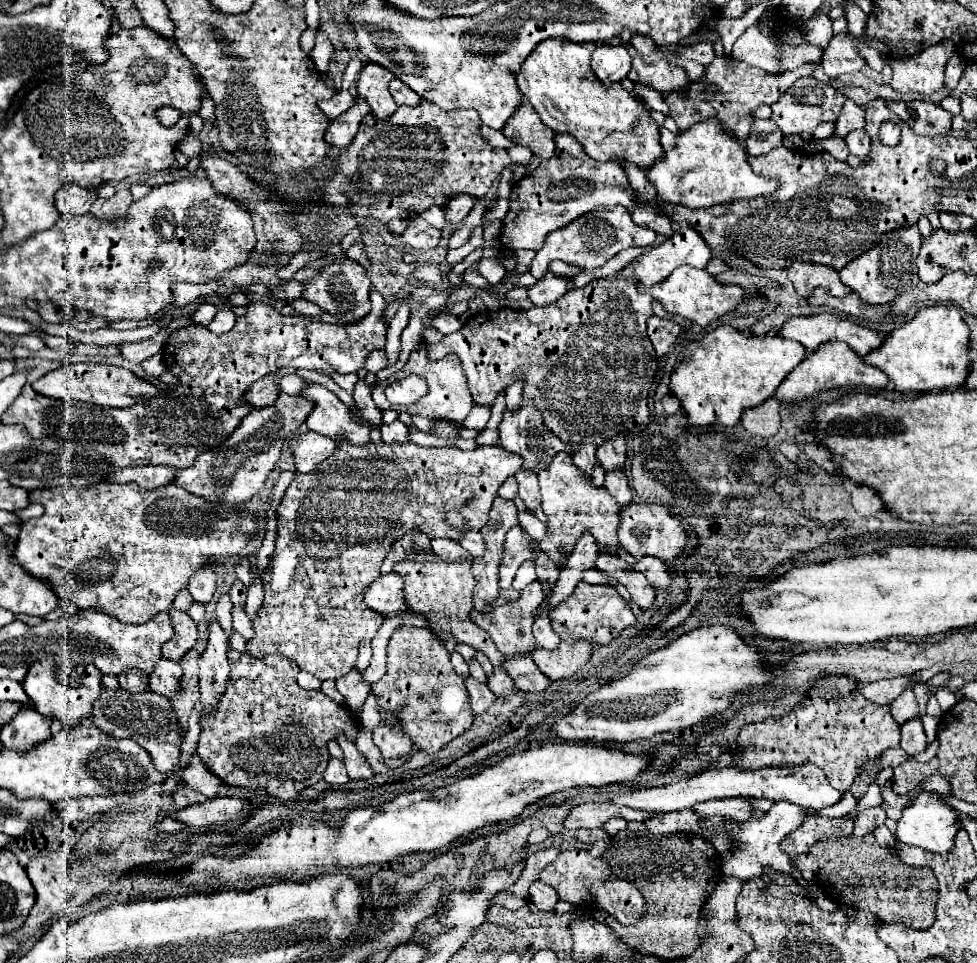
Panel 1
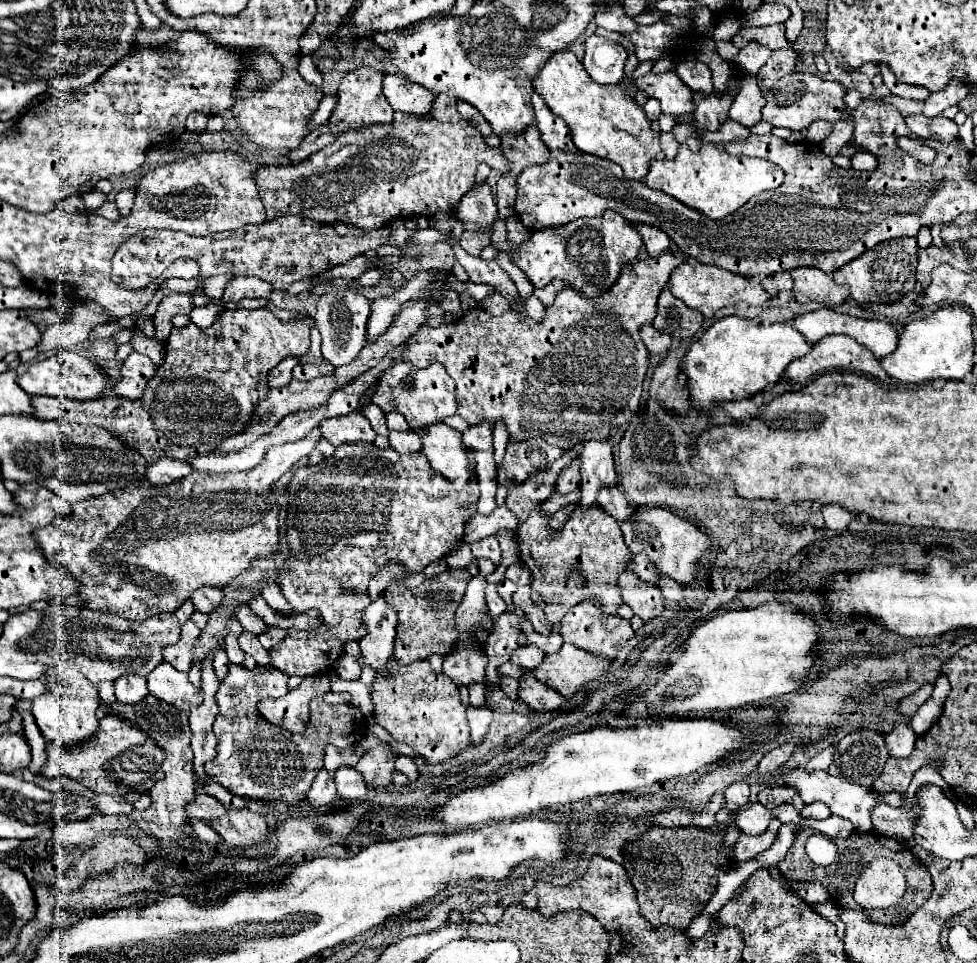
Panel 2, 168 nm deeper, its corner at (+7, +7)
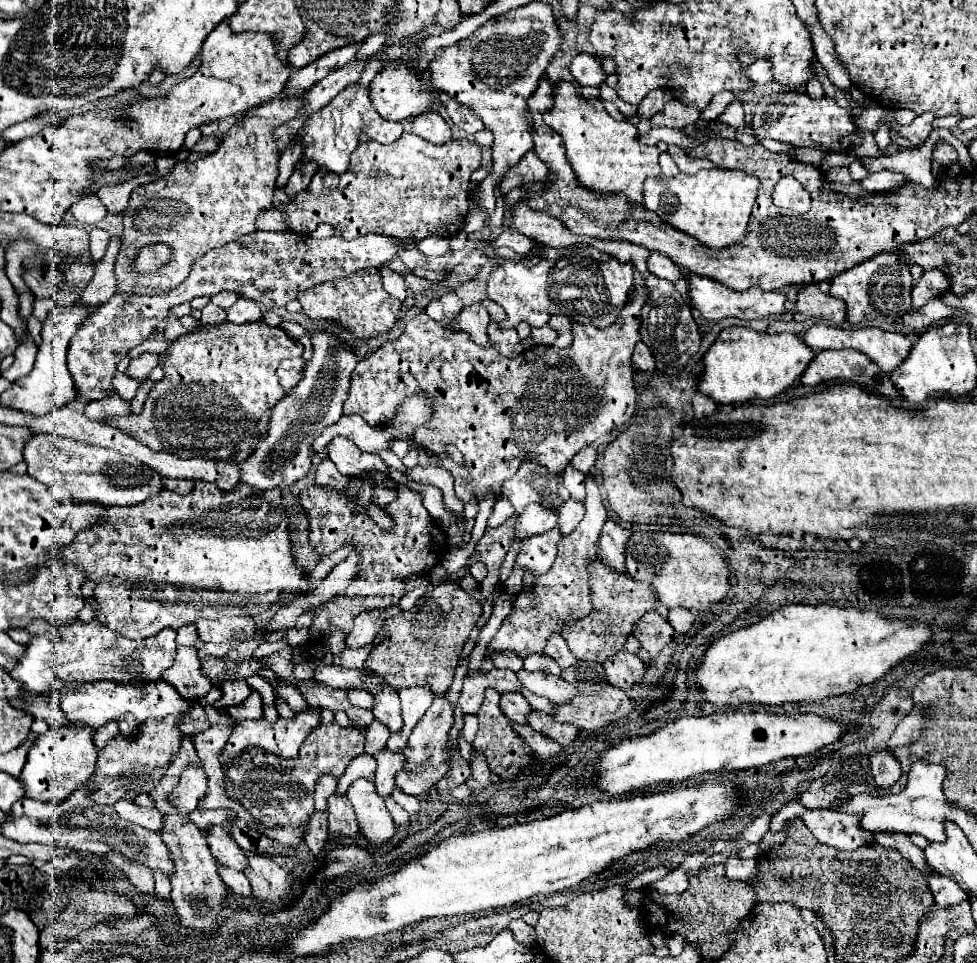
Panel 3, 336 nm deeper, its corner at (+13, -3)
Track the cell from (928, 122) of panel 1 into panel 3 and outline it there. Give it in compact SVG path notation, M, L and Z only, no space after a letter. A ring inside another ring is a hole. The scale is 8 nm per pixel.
M939 140L939 142L935 144L935 148L933 148L933 160L939 162L941 166L945 166L945 164L949 166L951 162L957 160L957 150L955 150L949 142Z

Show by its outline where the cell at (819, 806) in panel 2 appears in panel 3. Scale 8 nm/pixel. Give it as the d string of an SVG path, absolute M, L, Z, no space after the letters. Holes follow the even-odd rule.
M831 808L805 810L801 814L803 824L817 836L819 842L837 850L855 850L863 844L871 844L871 832L863 832L857 822L859 816L835 812Z

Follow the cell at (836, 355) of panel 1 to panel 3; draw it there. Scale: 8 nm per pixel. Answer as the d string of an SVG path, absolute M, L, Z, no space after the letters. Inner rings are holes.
M823 350L817 352L803 376L799 378L803 386L815 386L825 380L855 380L859 386L871 388L885 398L897 398L897 390L889 380L889 374L879 372L867 356L855 350Z

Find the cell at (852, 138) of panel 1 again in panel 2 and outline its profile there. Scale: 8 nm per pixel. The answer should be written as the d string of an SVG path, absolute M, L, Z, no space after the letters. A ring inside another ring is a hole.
M855 152L851 162L853 162L851 168L859 170L859 172L871 172L871 170L877 168L877 160L875 160L875 156L871 152Z

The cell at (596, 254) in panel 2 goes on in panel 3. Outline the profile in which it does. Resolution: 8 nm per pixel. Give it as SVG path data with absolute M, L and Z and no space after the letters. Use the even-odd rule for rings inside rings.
M537 244L517 260L503 260L487 278L487 296L503 306L509 316L507 322L503 322L503 328L513 328L521 320L527 320L531 326L543 326L553 314L605 328L619 316L631 288L633 264L623 264L589 244L567 248Z

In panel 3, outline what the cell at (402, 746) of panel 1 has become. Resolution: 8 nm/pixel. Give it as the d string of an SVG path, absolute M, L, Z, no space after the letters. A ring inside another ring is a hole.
M359 778L349 786L347 798L355 808L359 830L369 842L381 846L383 842L391 840L391 836L395 834L395 824L385 806L385 800L377 794L375 782Z

